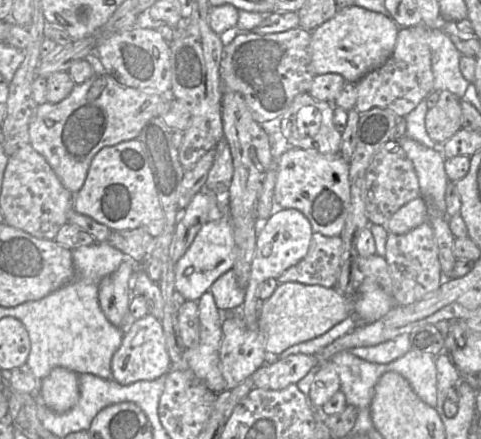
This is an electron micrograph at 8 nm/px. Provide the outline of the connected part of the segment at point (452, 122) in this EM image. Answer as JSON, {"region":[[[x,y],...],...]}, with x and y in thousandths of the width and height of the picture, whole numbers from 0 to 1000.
{"region":[[[929,205],[913,207],[913,226],[909,237],[892,246],[884,264],[884,292],[890,310],[915,333],[911,344],[919,346],[919,328],[936,317],[960,287],[960,248],[956,223]]]}

